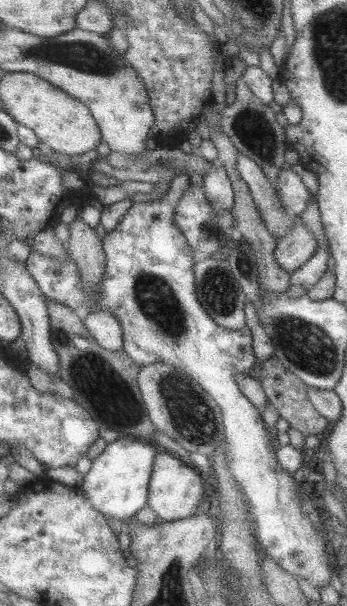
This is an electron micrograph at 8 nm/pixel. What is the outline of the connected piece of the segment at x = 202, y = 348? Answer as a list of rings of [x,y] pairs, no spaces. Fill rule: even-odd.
[[[164,193],[151,201],[134,202],[115,229],[102,238],[106,267],[105,278],[97,288],[97,310],[107,311],[119,319],[123,330],[123,350],[132,361],[141,366],[155,363],[173,365],[190,376],[216,400],[222,415],[225,442],[228,446],[226,457],[230,460],[235,480],[247,495],[253,515],[255,538],[260,544],[262,555],[273,558],[297,580],[301,576],[305,577],[320,590],[329,583],[331,574],[331,558],[327,550],[329,544],[325,541],[325,537],[317,533],[308,515],[301,512],[294,478],[277,462],[276,450],[271,449],[269,445],[271,436],[276,438],[276,428],[267,431],[262,419],[262,410],[252,404],[235,382],[235,373],[249,373],[256,362],[251,330],[247,326],[241,330],[229,330],[217,325],[199,303],[193,274],[194,264],[197,261],[196,254],[177,226],[174,217],[179,200],[181,200],[179,194]]]

